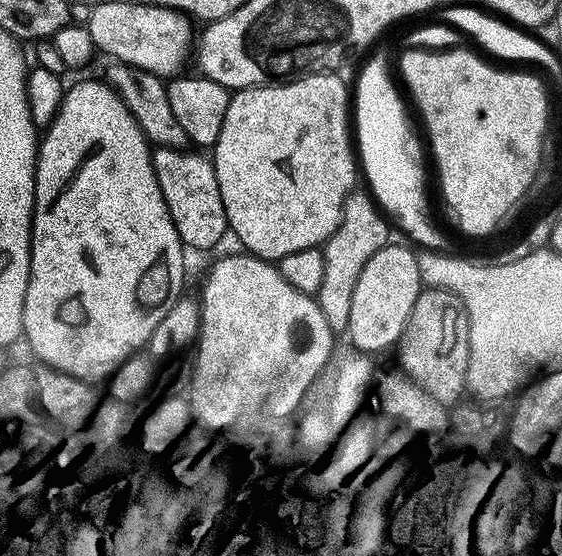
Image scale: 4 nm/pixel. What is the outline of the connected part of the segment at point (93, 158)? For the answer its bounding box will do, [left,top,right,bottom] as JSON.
[22,80,186,384]

